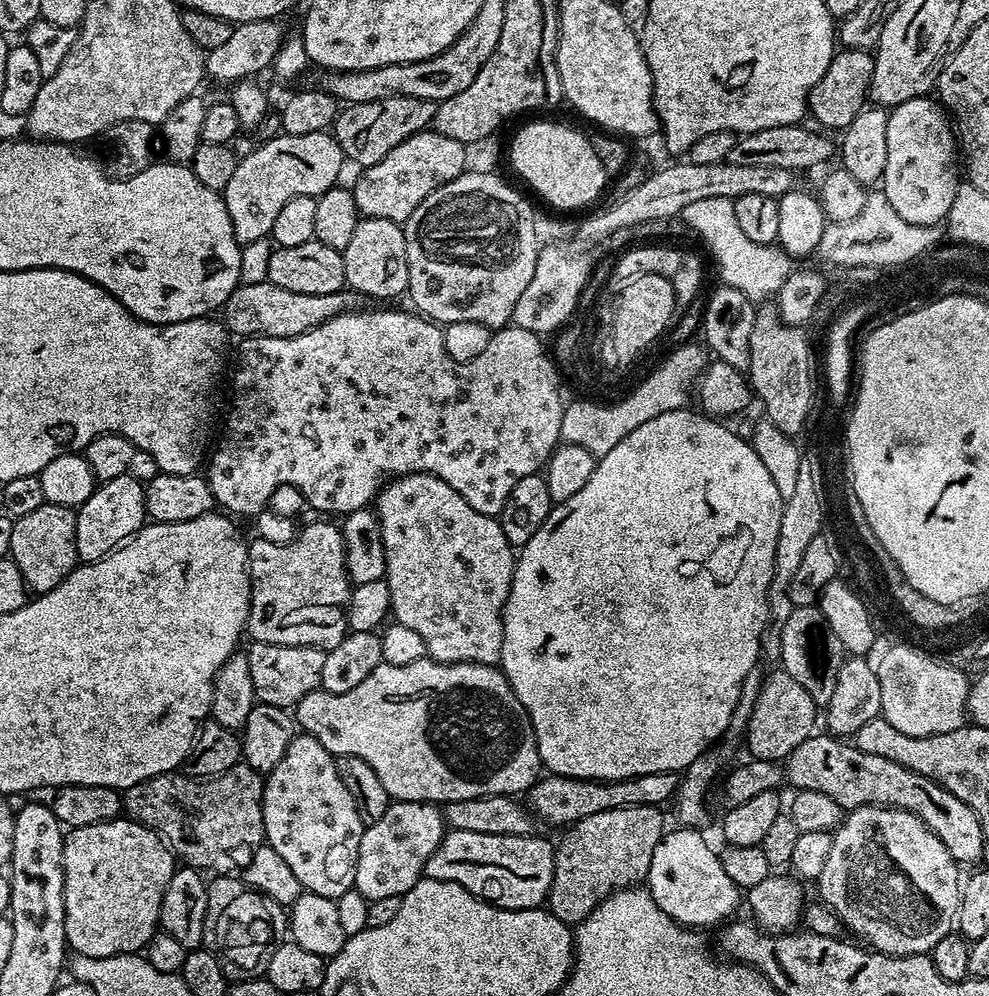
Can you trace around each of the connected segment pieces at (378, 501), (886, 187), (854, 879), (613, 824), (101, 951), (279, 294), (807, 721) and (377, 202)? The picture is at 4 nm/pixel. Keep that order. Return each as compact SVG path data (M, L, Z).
M415 472L409 476L397 476L385 483L384 487L376 493L374 511L380 520L380 533L382 534L382 546L386 550L385 582L390 586L391 615L395 623L402 626L410 626L417 634L422 634L422 642L426 642L426 650L431 659L443 664L490 664L499 665L502 654L502 642L504 641L504 607L506 598L512 589L512 575L516 569L517 553L514 551L506 534L502 534L502 526L499 519L486 514L478 514L458 490L450 490L442 478L430 475L429 472Z
M919 96L891 109L887 120L886 150L886 170L880 184L890 206L906 222L915 225L943 223L960 183L955 131L943 105L933 97Z
M862 804L851 809L841 819L840 827L832 832L830 855L826 858L826 866L822 866L818 881L819 899L842 921L845 929L853 932L851 935L871 951L910 956L916 940L953 931L960 915L960 872L961 865L924 825L920 816L886 804Z
M655 804L646 806L626 806L618 810L602 810L602 814L590 814L590 818L582 818L577 824L571 825L568 832L561 838L560 844L555 845L556 850L556 878L555 887L576 888L576 900L555 900L547 901L548 911L554 914L562 923L575 926L587 918L592 911L607 896L620 891L621 888L635 888L643 885L648 879L650 870L650 858L654 858L654 850L666 831L664 816L659 807Z
M117 818L98 822L94 826L73 828L64 838L64 909L66 910L66 938L68 948L76 951L81 958L110 958L118 954L136 954L147 949L150 938L158 930L160 922L160 907L162 894L166 894L166 886L170 886L170 878L178 867L177 857L171 848L161 840L157 832L152 832L146 826L131 818Z
M267 282L256 285L240 284L223 306L222 323L236 338L291 338L298 334L306 334L306 330L314 330L314 326L335 316L341 316L343 312L357 311L361 307L360 303L360 293L351 290L341 290L334 294L294 294L290 290L282 290L282 286L274 286Z
M777 670L766 676L756 694L755 704L751 710L751 718L744 731L747 755L751 759L768 759L778 762L787 759L788 755L801 745L815 731L816 712L818 705L813 702L788 672Z
M425 130L406 138L382 162L363 169L356 184L351 185L354 202L358 206L361 217L373 216L403 222L418 210L418 202L426 198L438 186L458 178L465 172L465 145L454 138L446 138L446 134L435 130Z

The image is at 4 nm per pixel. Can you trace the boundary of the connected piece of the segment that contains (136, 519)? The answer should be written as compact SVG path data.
M129 474L103 481L76 512L77 557L84 562L100 560L136 535L145 523L144 484Z

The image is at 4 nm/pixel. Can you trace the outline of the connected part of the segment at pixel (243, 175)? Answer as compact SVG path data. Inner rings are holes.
M331 131L318 134L298 134L290 136L279 134L273 140L265 142L261 148L253 152L241 155L236 161L234 175L230 182L226 182L223 190L223 198L226 202L226 210L230 214L230 226L234 226L234 238L241 246L253 243L255 240L265 238L271 233L274 222L278 219L279 212L290 198L299 196L320 196L326 190L337 187L340 171L346 165L346 157L342 146L336 141Z

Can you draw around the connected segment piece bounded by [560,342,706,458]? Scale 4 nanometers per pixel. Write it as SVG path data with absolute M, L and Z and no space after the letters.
M685 342L673 347L673 352L625 400L620 400L617 404L600 404L596 408L592 400L565 403L560 431L561 441L582 446L590 450L592 456L599 458L614 450L614 446L618 446L618 442L622 442L622 438L626 438L630 430L638 430L642 422L650 422L650 418L658 418L658 414L685 407L689 403L688 391L691 388L693 391L706 367L705 349L700 344L699 346L696 342Z

